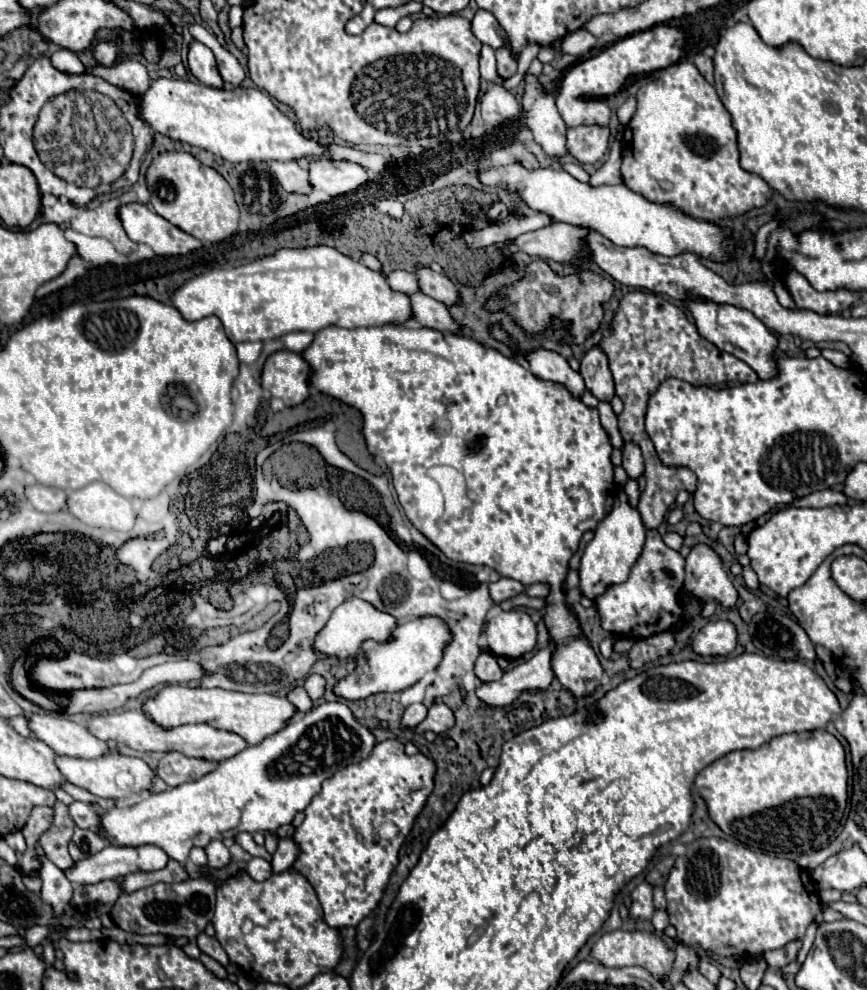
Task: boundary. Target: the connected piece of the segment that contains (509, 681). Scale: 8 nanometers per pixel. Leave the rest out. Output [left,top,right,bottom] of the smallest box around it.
[476,642,556,706]

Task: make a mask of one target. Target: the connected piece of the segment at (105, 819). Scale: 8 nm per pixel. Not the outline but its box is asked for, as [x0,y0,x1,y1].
[96,702,372,866]

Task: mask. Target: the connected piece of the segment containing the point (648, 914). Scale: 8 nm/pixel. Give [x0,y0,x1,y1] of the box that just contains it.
[630,882,654,920]

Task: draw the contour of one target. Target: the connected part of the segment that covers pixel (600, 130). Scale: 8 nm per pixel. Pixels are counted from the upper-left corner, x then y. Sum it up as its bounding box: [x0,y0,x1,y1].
[566,124,610,164]

